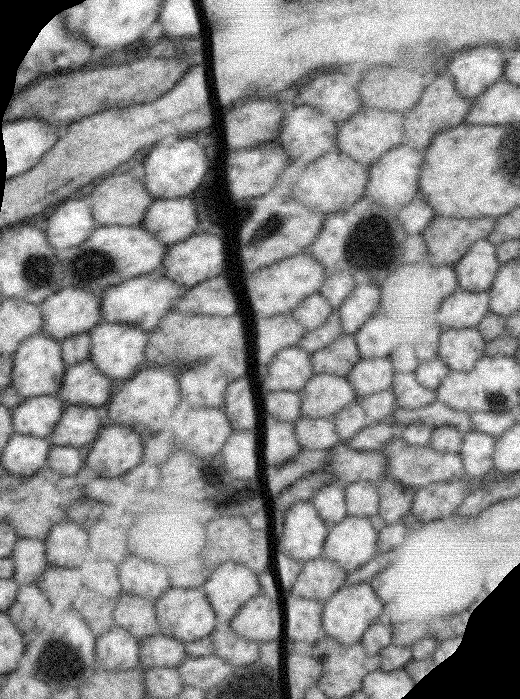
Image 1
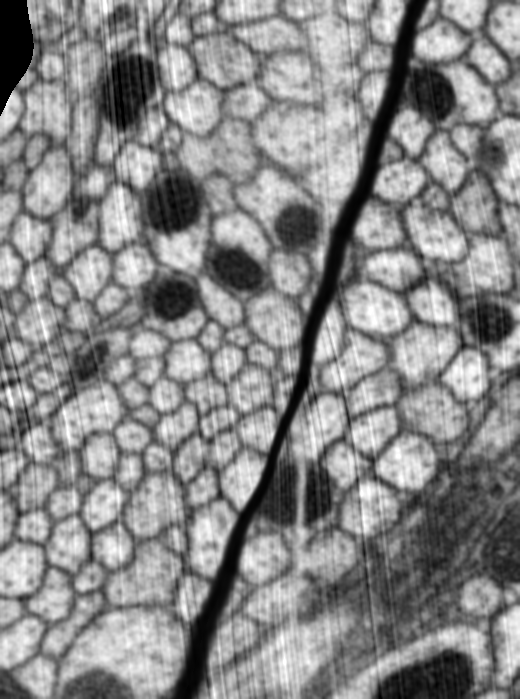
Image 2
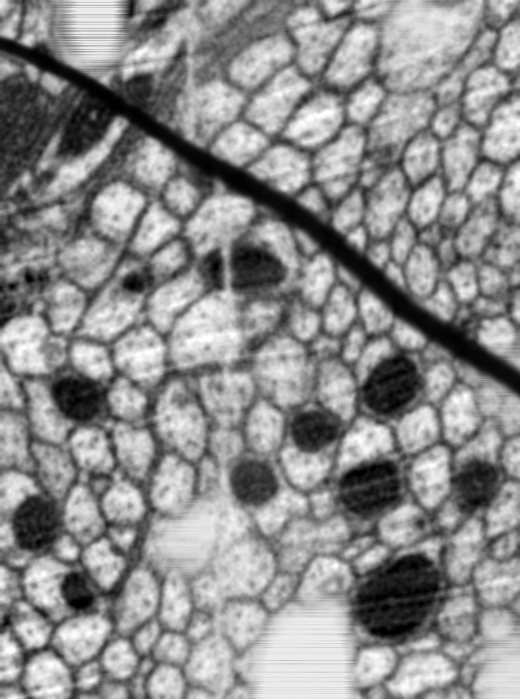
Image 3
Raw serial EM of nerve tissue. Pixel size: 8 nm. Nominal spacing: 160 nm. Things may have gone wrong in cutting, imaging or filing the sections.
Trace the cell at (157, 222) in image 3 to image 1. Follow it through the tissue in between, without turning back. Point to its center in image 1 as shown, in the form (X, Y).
(171, 219)

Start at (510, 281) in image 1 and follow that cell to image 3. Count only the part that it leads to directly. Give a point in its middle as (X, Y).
(459, 156)

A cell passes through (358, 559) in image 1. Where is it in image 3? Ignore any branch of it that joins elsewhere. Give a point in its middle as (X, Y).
(460, 416)

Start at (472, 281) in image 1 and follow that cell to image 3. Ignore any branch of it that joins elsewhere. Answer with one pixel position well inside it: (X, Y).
(422, 157)

